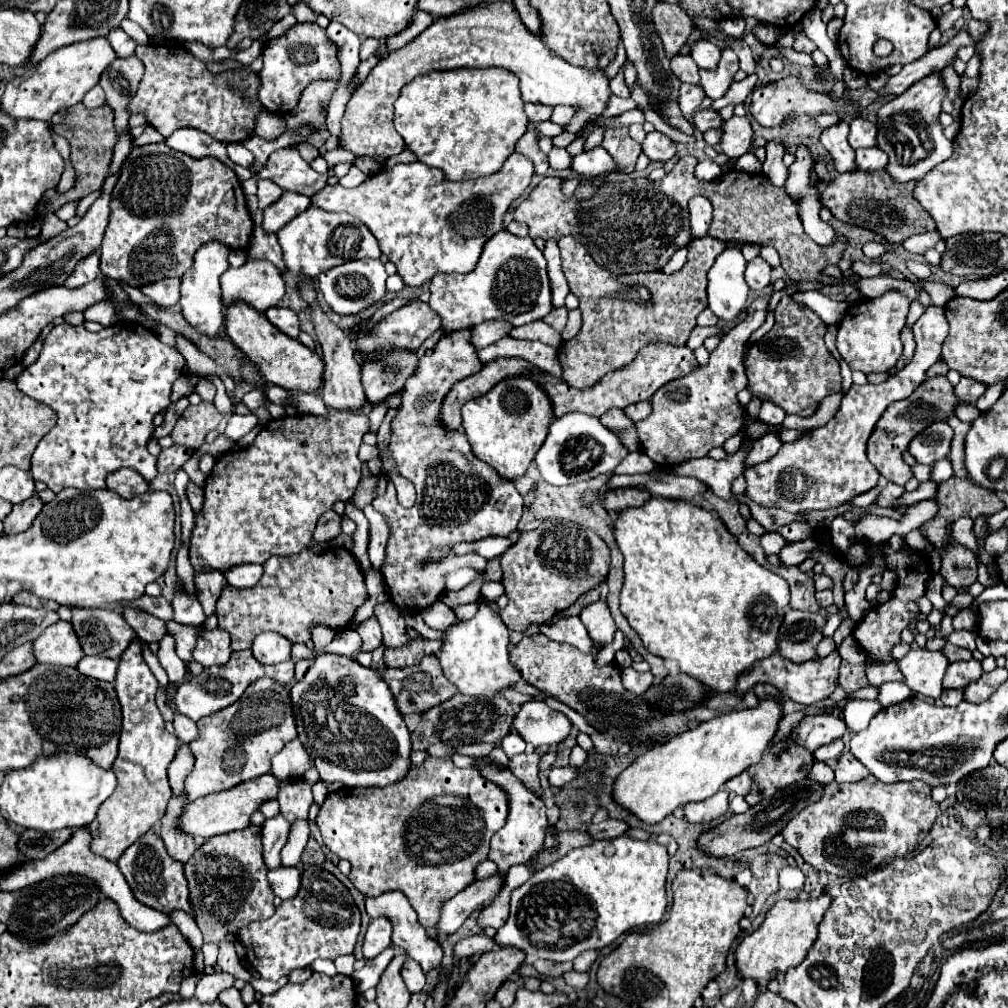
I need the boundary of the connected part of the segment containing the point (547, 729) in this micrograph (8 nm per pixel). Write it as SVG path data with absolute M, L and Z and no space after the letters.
M534 699L520 707L514 717L514 729L526 743L542 747L562 743L568 737L572 723L562 713L552 711L544 701Z

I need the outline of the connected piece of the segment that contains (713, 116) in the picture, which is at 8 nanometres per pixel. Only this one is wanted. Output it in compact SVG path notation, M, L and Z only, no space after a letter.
M702 109L702 111L698 111L694 115L694 125L704 133L704 131L710 131L710 129L722 129L724 121L722 121L722 117L720 117L718 111L714 111L714 109L708 109L708 111Z

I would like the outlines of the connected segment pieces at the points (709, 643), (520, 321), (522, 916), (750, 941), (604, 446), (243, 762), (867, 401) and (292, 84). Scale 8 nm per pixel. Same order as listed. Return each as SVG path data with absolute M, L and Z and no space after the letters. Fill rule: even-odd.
M652 497L642 507L620 511L614 521L614 535L624 555L620 609L652 655L676 661L682 673L692 675L712 691L730 693L746 669L758 659L778 653L778 631L790 603L788 583L740 549L736 537L706 509L688 501Z
M500 231L500 235L488 239L474 271L466 275L434 275L430 293L428 305L442 317L446 331L472 329L488 319L506 319L518 327L538 321L552 311L550 281L542 251L530 237L514 237L508 231Z
M616 837L610 841L594 841L592 845L570 851L560 861L536 871L524 885L512 891L510 917L498 929L496 943L524 949L530 957L550 961L574 961L586 949L604 949L622 933L640 925L656 925L666 911L666 873L668 853L656 841L638 841L630 837ZM612 845L614 855L606 855L604 847Z
M820 895L816 899L804 901L778 901L766 915L764 923L736 949L736 969L742 979L754 979L758 985L760 979L776 979L778 973L784 973L790 967L802 963L816 939L816 927L830 907L830 895Z
M568 413L560 419L554 419L548 427L548 437L534 457L542 479L550 485L570 485L578 481L588 481L592 477L612 473L614 467L628 455L628 447L606 429L596 417L584 413Z
M258 679L252 683L240 701L198 721L198 737L190 743L196 763L186 777L188 801L208 793L220 793L270 771L270 759L296 737L296 723L292 715L290 693L286 687L272 683L272 679Z
M944 307L926 309L914 323L916 353L912 361L880 385L852 385L844 395L838 413L824 427L812 429L792 443L784 443L772 459L746 469L746 497L762 507L778 507L798 513L812 509L834 509L876 487L880 473L866 457L868 439L888 405L912 395L912 391L926 379L924 373L940 359L940 349L946 337L948 321Z
M296 23L284 35L276 39L268 39L264 45L264 67L260 71L262 89L260 101L268 107L268 111L276 115L284 115L292 111L300 99L304 87L316 79L336 79L340 75L340 65L336 59L336 47L326 37L326 29L316 23Z

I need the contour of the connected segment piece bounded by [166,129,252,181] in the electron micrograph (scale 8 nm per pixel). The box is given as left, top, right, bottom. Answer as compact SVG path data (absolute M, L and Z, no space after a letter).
M178 129L178 131L174 131L174 133L166 139L166 145L172 147L172 149L176 149L176 151L182 151L182 153L194 157L194 159L216 157L216 159L222 161L224 165L232 167L240 181L252 177L252 173L250 173L246 167L240 167L240 165L236 165L236 163L230 161L228 153L226 153L226 143L212 139L212 137L210 137L208 133L204 133L204 131Z

